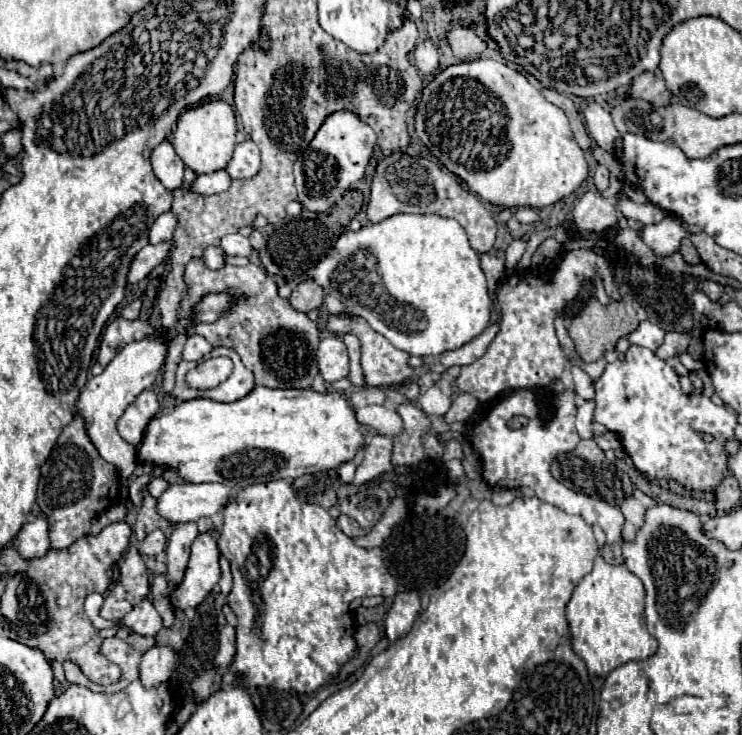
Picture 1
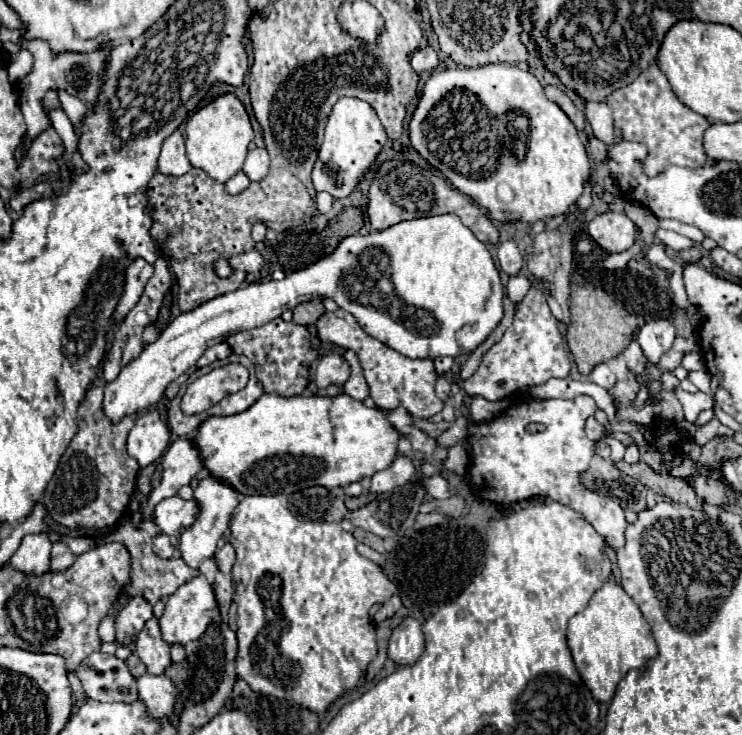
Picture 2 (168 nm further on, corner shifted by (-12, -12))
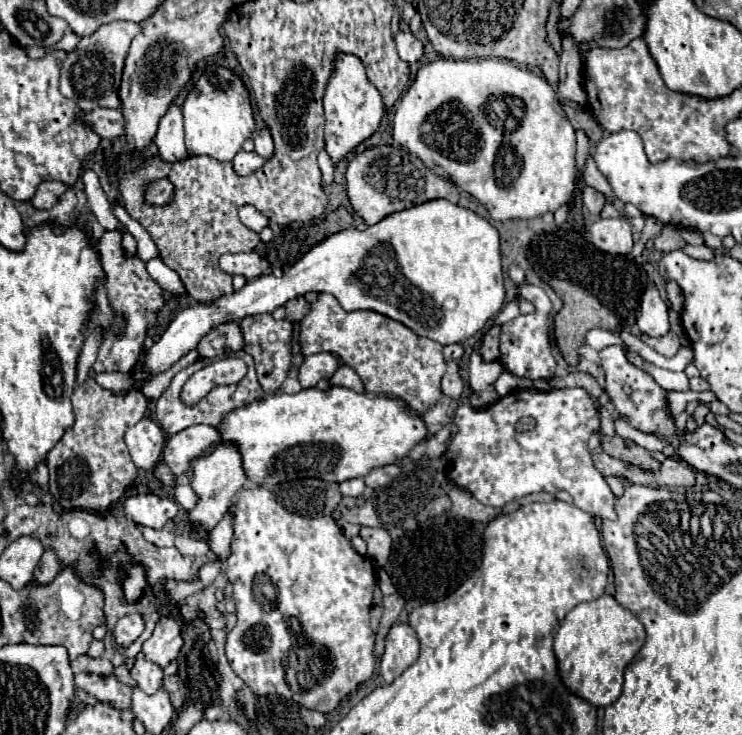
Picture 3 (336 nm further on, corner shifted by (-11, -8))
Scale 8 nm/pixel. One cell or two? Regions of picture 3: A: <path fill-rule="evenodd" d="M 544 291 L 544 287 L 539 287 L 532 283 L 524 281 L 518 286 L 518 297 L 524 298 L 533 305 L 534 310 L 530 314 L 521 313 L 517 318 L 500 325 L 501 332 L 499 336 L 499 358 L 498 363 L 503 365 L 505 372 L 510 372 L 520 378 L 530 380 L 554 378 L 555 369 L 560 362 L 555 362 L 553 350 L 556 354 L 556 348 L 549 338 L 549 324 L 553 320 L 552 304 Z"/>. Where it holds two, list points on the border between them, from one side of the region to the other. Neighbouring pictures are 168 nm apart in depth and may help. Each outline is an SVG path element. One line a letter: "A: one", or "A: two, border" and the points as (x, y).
A: one

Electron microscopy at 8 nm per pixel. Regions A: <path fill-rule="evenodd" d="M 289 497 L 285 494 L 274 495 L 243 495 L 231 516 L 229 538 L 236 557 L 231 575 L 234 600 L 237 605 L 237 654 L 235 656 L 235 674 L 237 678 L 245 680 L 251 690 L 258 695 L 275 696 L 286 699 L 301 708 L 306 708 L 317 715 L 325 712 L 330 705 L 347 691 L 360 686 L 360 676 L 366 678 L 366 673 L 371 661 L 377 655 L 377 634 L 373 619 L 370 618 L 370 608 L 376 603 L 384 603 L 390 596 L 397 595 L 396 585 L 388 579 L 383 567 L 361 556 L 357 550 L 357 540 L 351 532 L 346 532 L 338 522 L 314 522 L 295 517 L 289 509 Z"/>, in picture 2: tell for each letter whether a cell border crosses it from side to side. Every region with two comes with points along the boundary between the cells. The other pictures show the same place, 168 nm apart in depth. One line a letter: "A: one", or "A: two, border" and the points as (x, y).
A: one

